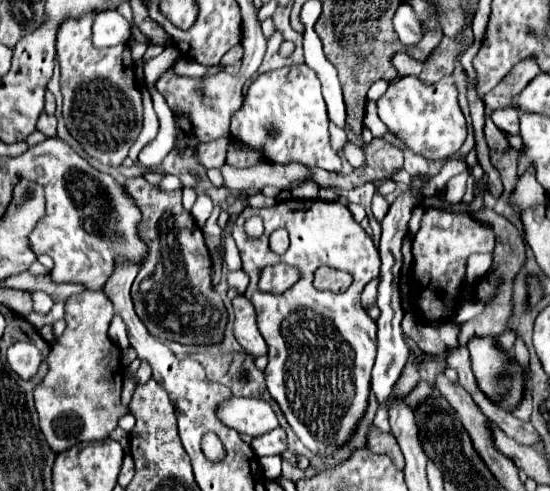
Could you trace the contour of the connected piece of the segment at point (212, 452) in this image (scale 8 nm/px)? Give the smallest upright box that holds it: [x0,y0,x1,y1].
[202,434,226,462]

